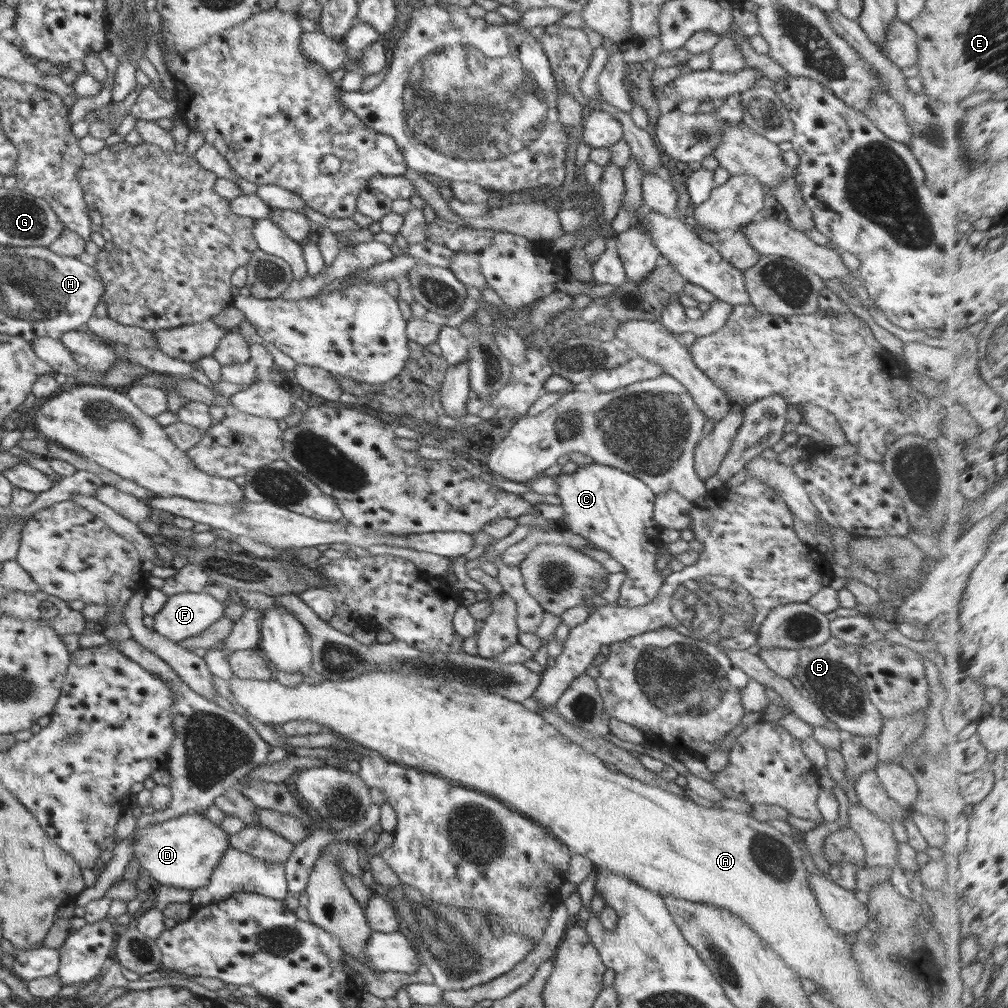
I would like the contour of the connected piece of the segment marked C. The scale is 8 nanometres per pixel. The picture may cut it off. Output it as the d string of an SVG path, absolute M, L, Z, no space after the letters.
M596 462L585 468L578 467L569 476L557 480L556 485L556 495L566 513L561 520L568 526L567 530L590 540L624 566L626 579L616 604L651 608L665 580L654 566L659 558L661 530L652 518L655 502L652 490L632 474Z

